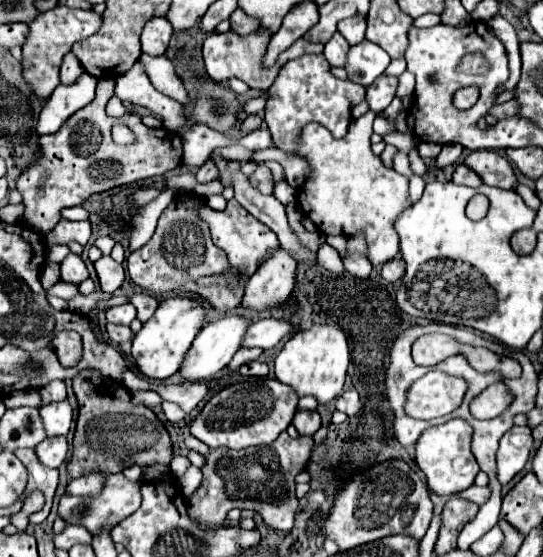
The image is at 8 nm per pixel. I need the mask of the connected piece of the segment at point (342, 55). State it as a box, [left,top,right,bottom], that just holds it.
[323,32,349,68]

